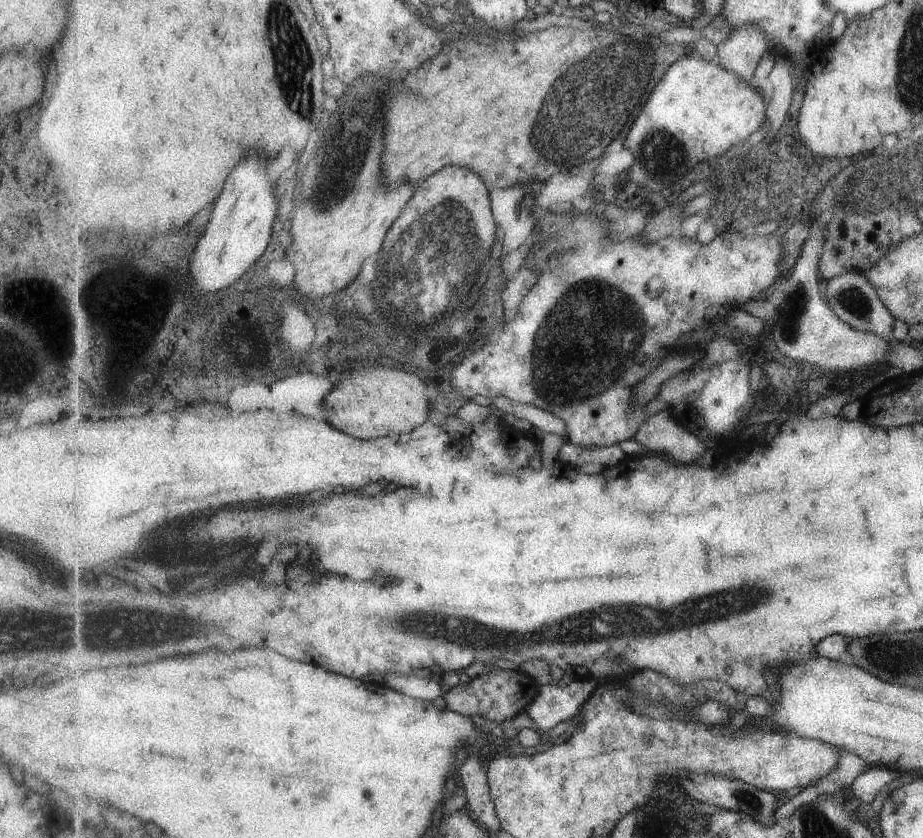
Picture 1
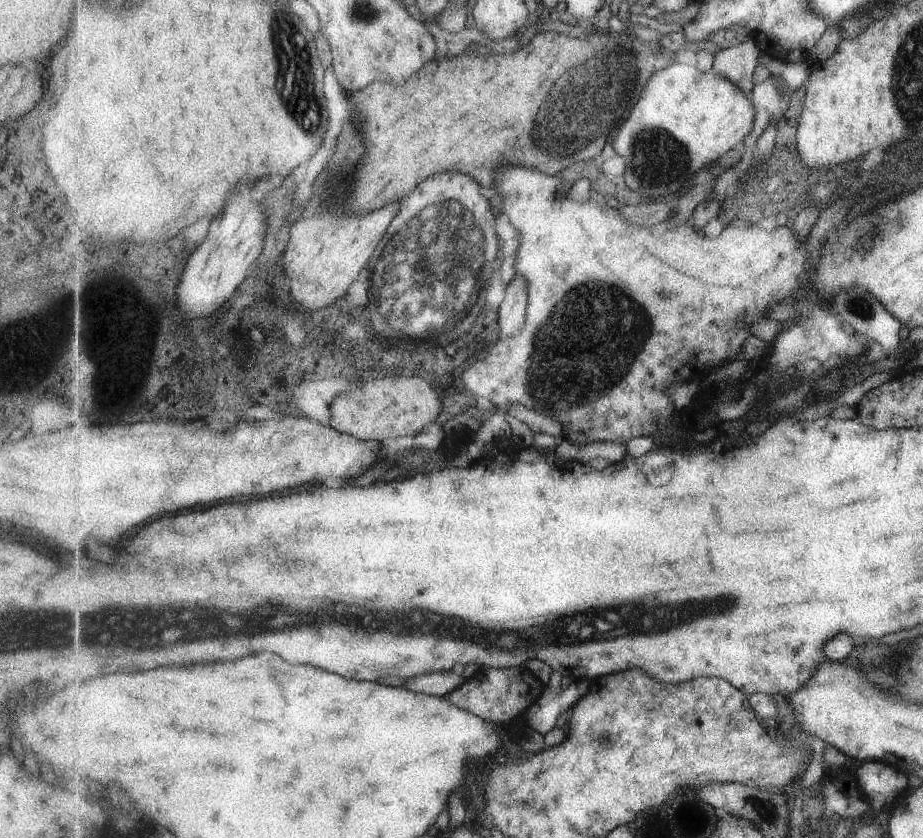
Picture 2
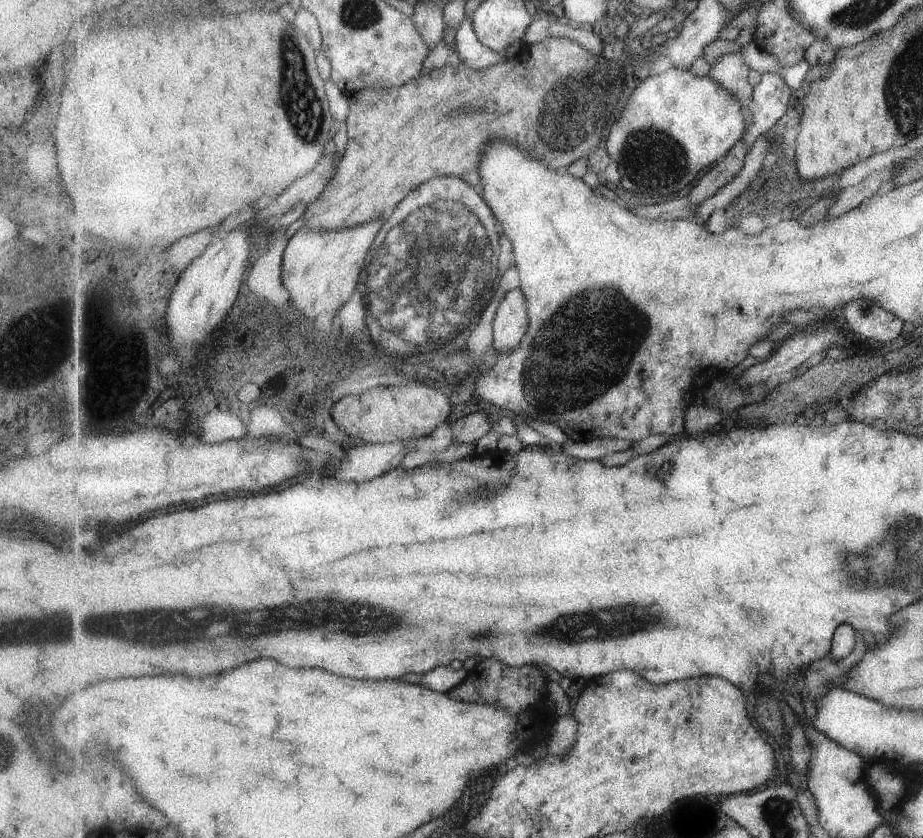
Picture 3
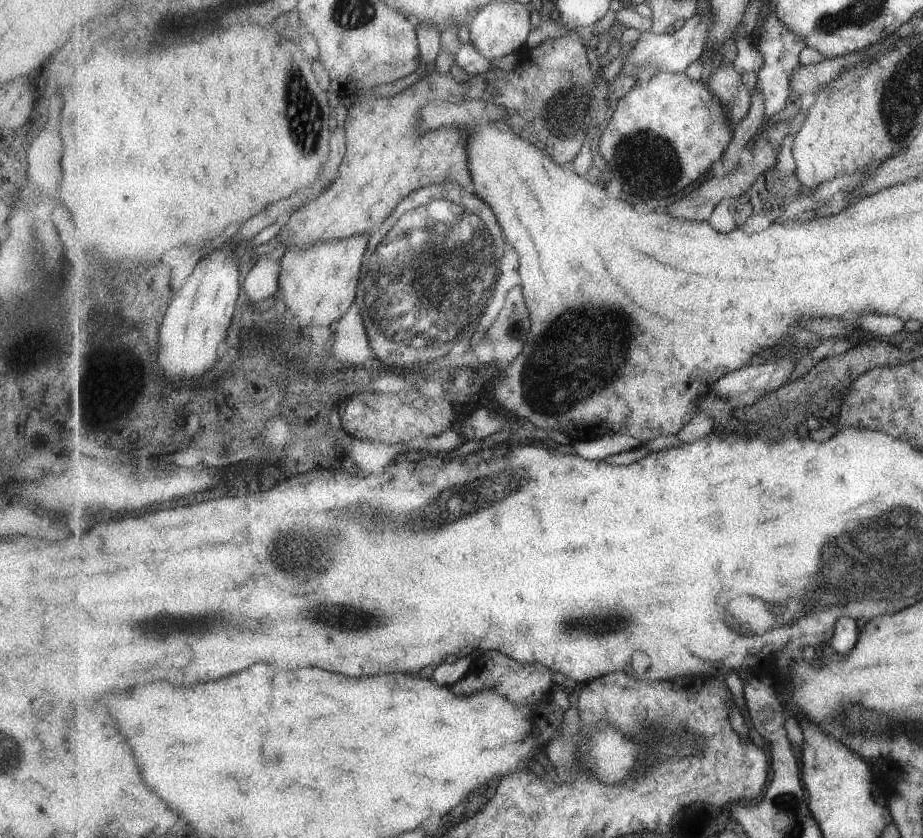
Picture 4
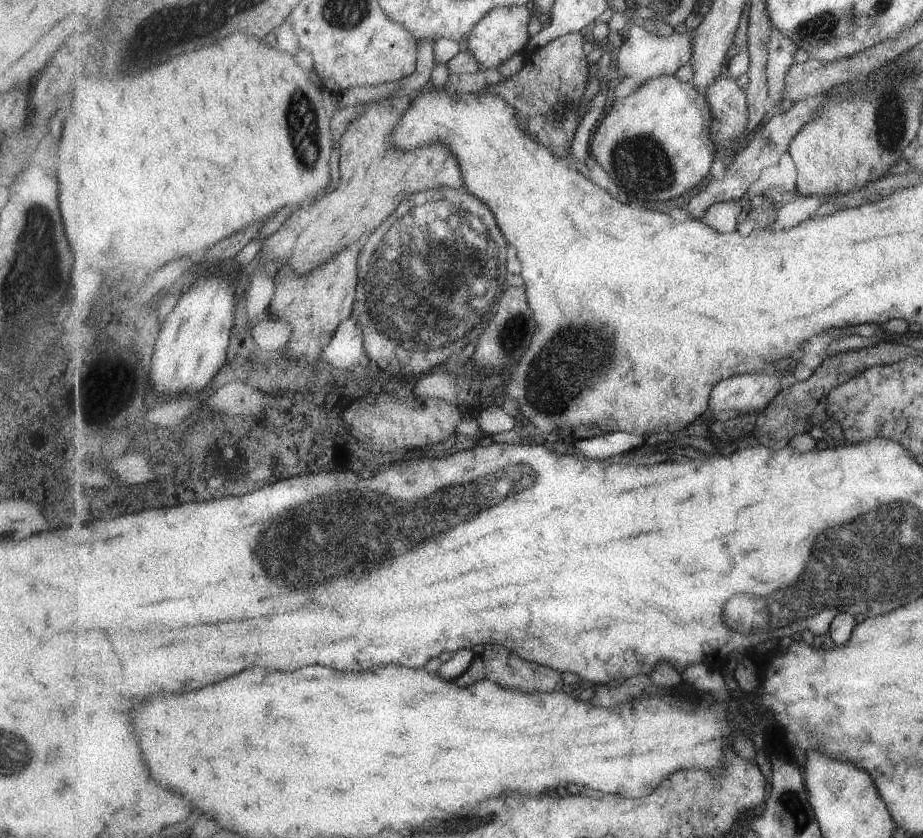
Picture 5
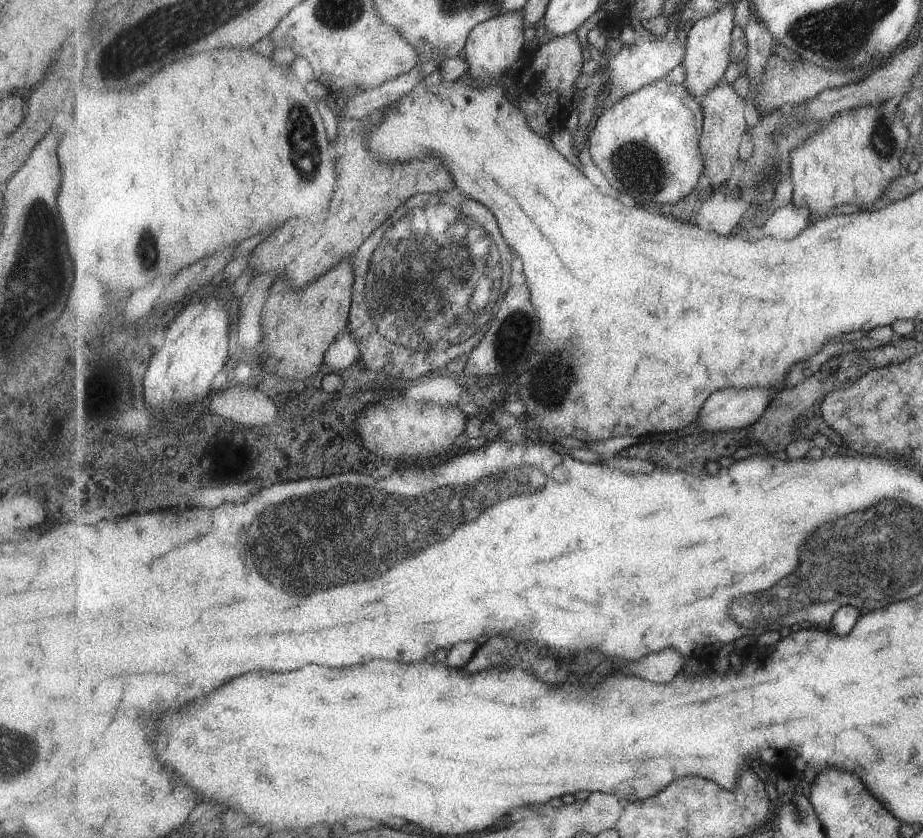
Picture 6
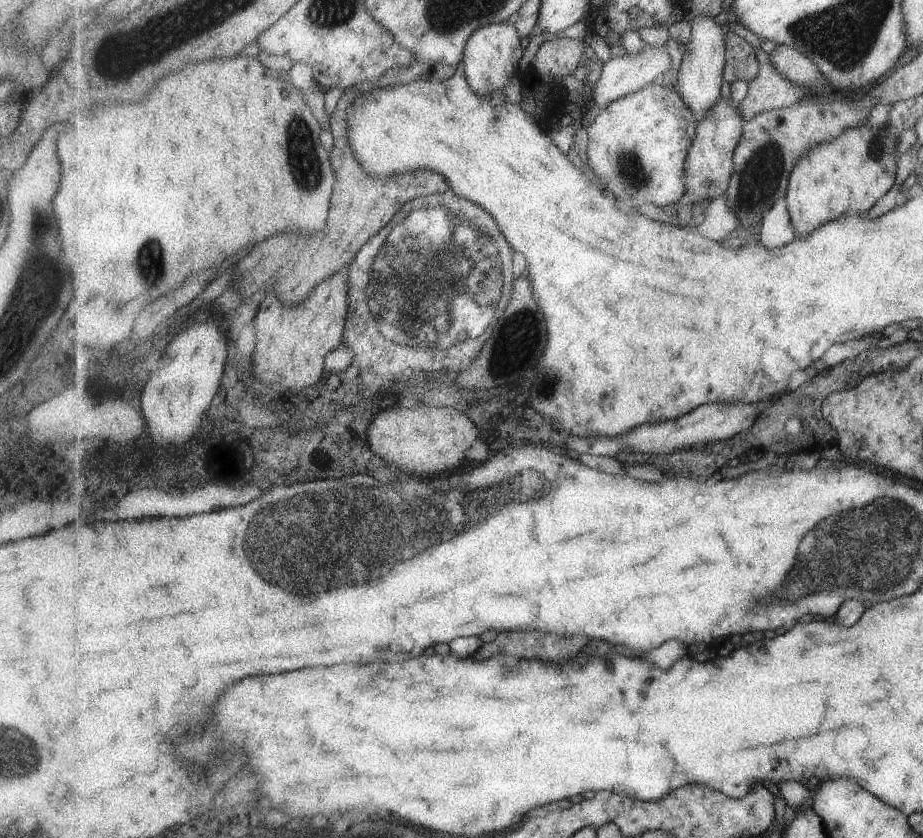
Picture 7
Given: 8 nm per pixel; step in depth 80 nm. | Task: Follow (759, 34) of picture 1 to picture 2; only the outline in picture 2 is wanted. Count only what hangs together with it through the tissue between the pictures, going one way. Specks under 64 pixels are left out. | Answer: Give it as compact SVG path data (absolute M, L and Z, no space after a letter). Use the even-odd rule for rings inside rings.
M751 35L744 44L726 49L719 49L715 54L713 70L736 84L751 97L756 85L753 77L758 65L761 50Z

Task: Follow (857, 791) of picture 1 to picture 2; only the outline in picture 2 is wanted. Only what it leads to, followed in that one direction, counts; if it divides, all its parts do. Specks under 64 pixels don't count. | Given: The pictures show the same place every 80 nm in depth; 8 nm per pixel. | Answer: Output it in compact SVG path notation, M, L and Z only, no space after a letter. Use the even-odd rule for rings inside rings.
M879 761L858 763L853 769L859 790L875 811L890 811L893 801L907 784L907 774Z

